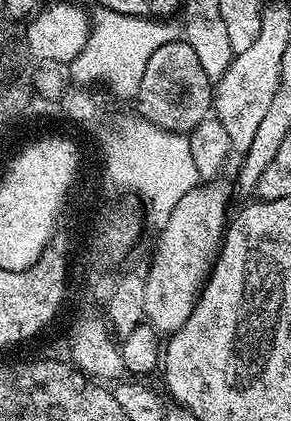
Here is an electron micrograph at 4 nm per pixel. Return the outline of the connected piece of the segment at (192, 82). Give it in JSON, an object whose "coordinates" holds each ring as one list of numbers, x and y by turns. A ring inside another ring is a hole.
{"coordinates":[[172,38,170,41,160,42,157,53,149,57,149,65,145,69,143,87,149,89,155,86,159,90,159,100,155,107,159,111,171,111,171,115,158,116,157,122,160,127,166,127,168,131,188,133,202,119,208,118,213,107,213,80,210,79,198,64,197,56,193,53,182,38],[159,71,171,71,171,83,159,76]]}

